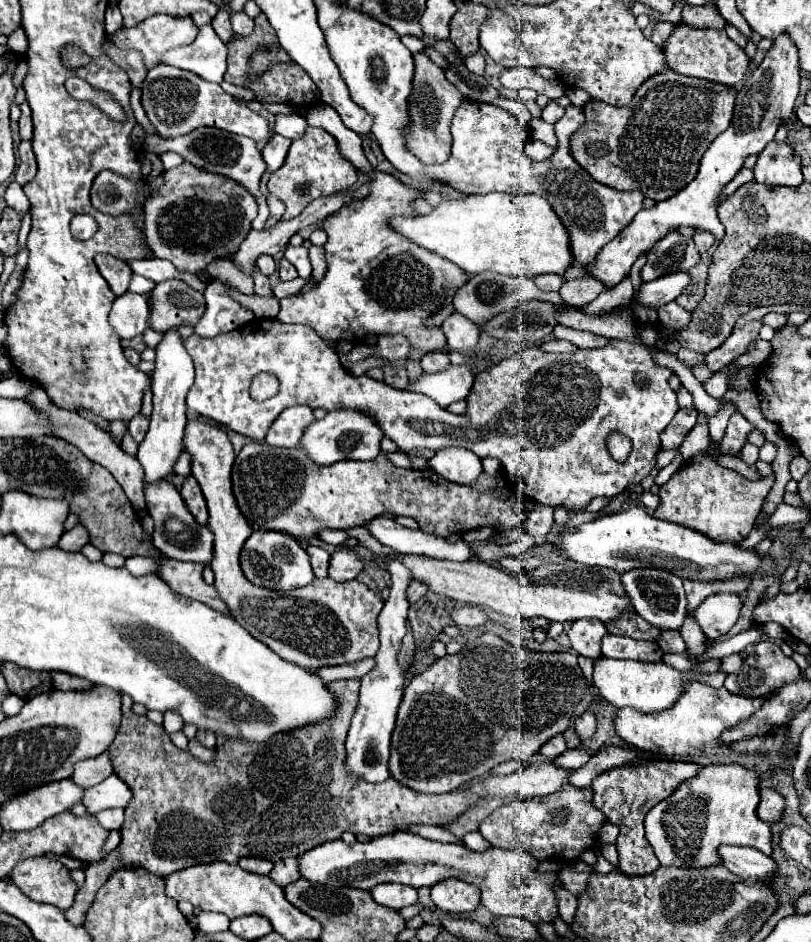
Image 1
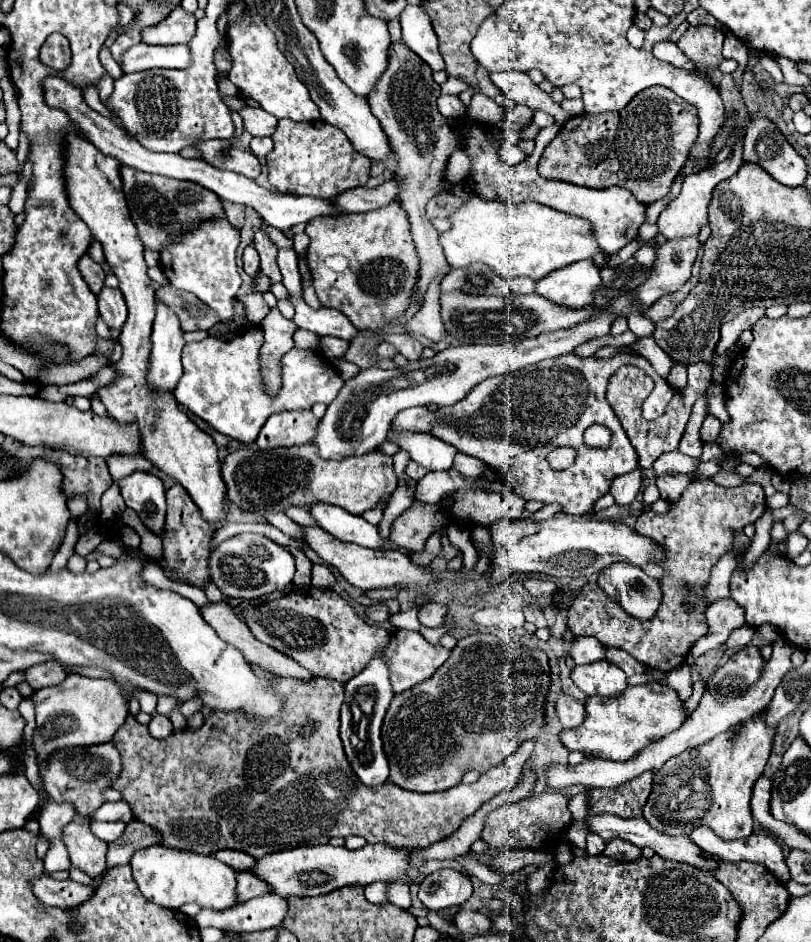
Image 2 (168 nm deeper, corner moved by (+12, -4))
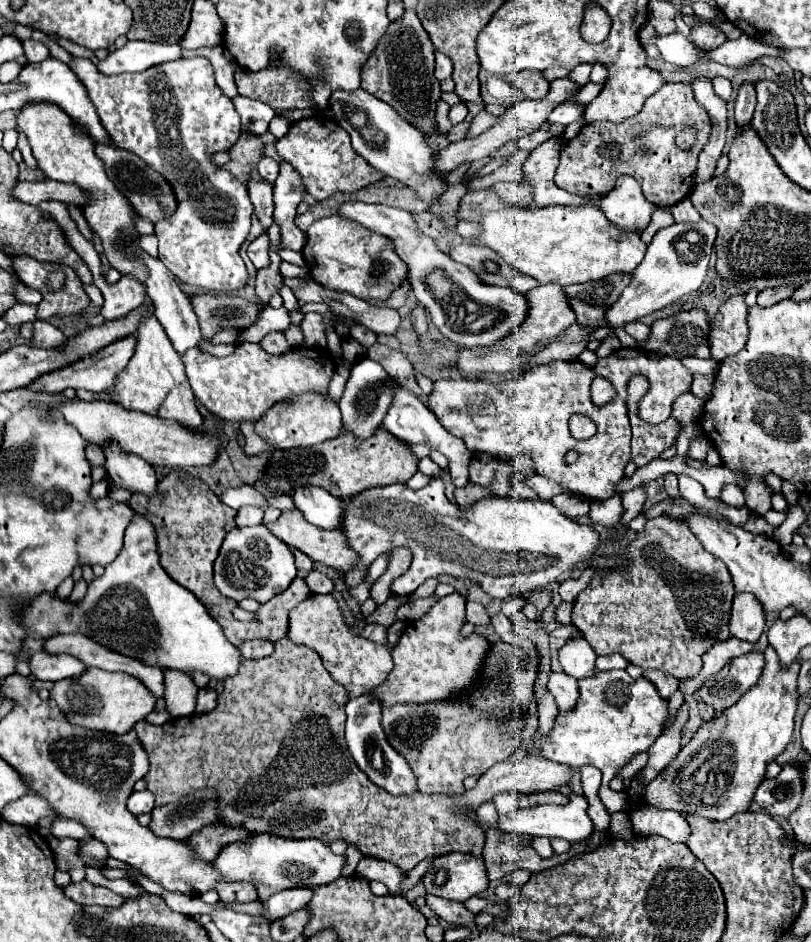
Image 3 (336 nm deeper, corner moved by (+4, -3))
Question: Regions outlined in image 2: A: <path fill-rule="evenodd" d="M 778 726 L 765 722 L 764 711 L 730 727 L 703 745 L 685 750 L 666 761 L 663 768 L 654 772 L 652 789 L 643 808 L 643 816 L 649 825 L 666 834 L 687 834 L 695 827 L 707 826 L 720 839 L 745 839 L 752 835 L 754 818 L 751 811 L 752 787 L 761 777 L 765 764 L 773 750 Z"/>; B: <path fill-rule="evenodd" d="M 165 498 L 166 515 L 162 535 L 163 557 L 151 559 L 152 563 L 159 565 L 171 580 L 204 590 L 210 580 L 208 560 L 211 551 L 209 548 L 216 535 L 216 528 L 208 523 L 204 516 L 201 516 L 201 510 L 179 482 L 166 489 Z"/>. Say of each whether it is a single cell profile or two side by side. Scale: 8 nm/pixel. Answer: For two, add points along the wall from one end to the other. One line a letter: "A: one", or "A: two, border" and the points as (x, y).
A: one
B: one

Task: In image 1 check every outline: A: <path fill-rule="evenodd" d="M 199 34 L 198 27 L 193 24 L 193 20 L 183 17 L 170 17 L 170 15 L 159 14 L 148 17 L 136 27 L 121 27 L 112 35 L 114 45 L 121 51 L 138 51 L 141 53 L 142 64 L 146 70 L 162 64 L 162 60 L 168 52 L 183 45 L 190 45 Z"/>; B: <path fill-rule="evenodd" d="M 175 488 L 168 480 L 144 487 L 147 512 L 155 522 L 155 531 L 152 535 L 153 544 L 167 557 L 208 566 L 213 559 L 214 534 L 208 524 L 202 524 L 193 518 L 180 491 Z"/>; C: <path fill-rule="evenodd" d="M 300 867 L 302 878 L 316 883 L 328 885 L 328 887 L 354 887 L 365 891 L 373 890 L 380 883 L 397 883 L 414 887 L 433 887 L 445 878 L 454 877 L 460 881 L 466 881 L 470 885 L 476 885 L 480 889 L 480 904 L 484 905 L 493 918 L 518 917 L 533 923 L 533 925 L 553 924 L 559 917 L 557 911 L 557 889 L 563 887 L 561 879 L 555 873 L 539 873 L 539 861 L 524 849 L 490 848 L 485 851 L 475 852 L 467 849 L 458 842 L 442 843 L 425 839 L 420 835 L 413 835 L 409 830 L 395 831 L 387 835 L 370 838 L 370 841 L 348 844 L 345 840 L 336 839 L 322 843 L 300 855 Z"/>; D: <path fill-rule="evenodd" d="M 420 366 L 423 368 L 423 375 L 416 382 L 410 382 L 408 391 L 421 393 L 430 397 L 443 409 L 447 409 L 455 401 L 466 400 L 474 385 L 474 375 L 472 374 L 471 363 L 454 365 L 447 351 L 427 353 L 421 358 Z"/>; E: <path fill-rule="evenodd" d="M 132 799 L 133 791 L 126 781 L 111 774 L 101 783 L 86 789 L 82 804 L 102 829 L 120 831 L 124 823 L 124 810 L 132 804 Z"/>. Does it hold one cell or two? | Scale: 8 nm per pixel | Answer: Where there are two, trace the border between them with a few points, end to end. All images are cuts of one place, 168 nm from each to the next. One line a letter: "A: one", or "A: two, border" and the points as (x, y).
A: one
B: one
C: one
D: two, border (451, 364), (442, 371), (423, 374)
E: two, border (123, 810), (119, 808), (103, 809), (93, 815)

